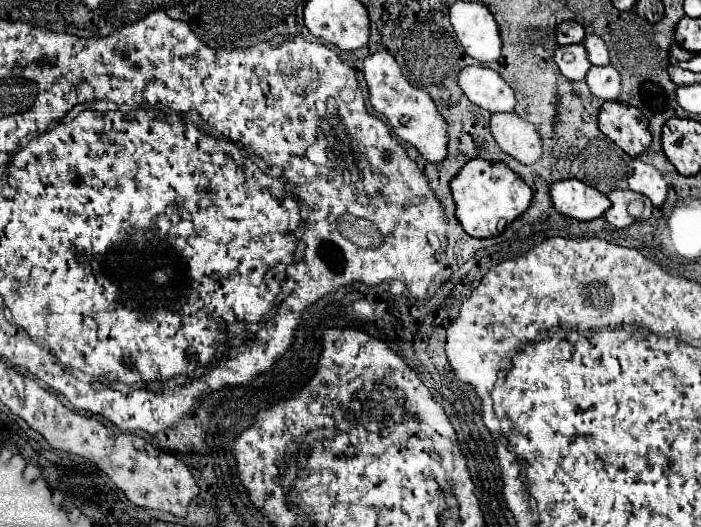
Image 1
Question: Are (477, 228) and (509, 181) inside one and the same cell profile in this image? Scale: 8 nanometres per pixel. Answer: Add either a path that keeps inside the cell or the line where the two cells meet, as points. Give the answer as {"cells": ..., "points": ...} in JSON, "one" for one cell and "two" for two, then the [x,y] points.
{"cells":"one","points":[[492,207]]}

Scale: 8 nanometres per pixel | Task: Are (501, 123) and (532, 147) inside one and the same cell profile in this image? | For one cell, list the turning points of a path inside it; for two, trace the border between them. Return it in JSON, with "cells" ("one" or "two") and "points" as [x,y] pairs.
{"cells":"one","points":[[531,151]]}

